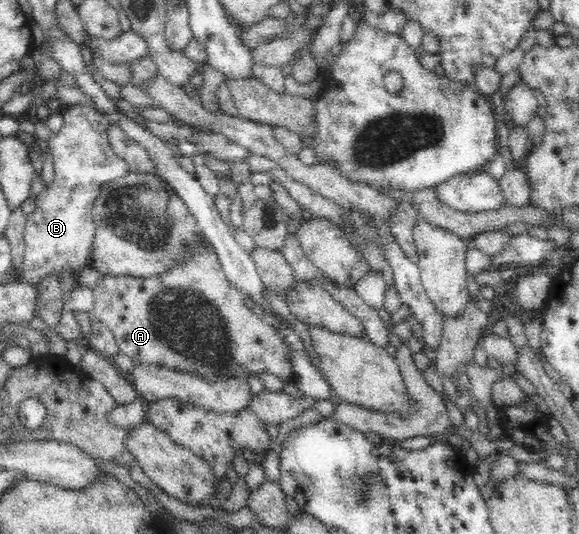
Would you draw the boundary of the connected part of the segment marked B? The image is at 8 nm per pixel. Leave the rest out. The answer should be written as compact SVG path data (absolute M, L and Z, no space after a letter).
M68 105L61 110L65 124L56 135L48 139L48 151L53 158L54 179L49 189L41 189L34 201L34 211L27 215L24 231L24 260L20 280L35 285L47 275L59 275L61 271L81 269L89 265L89 257L94 253L95 224L93 207L100 191L106 183L125 177L129 164L114 154L108 140L109 120L103 113L91 107Z

